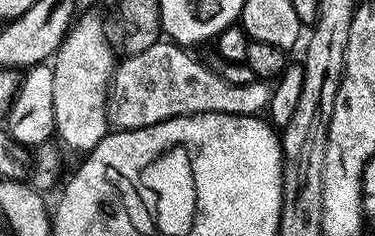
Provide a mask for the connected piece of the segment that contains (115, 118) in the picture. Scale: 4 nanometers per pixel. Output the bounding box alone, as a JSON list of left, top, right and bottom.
[108,42,273,131]

